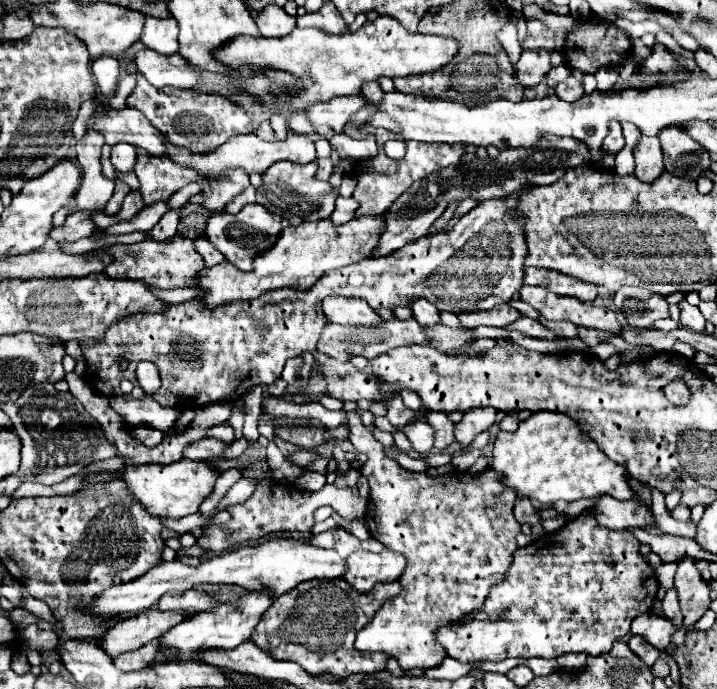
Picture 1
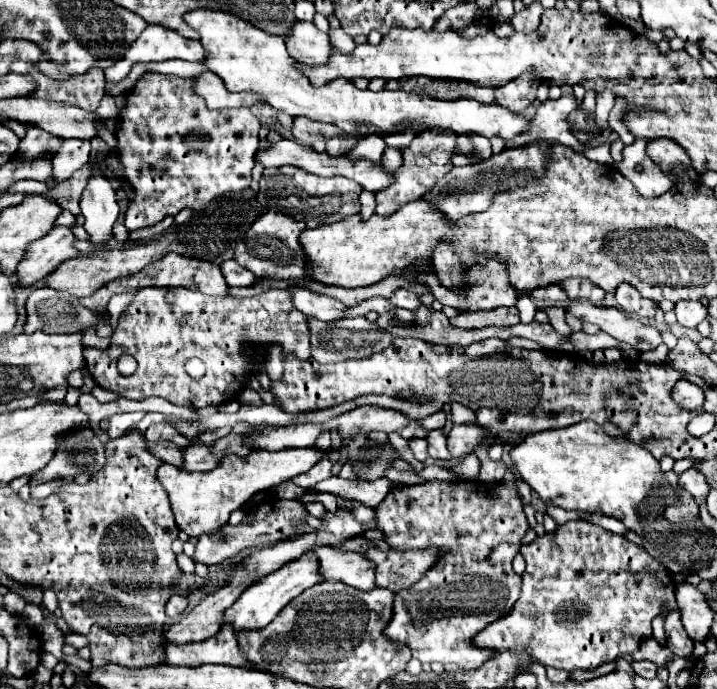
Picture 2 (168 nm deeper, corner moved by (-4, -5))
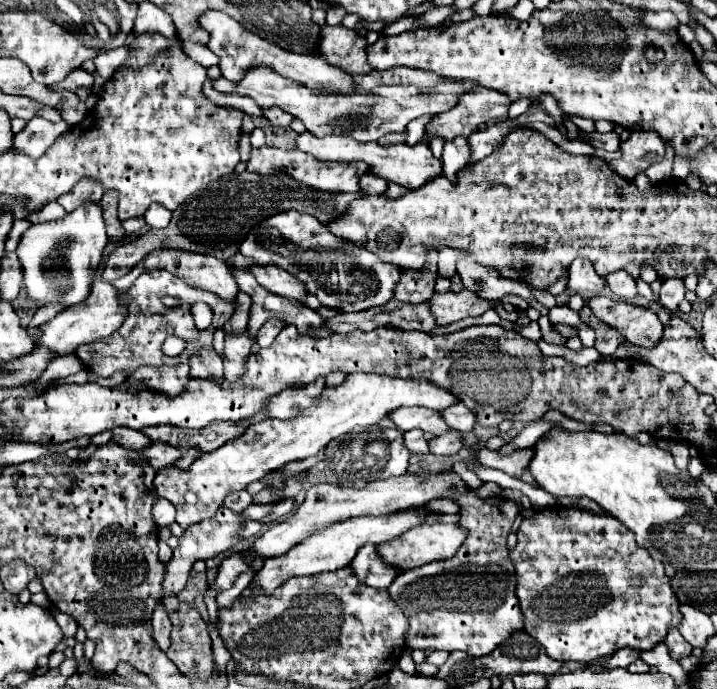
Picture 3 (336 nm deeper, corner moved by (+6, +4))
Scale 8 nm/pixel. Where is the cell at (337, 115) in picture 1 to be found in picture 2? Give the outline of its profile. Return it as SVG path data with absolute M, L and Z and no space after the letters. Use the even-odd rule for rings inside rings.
M295 117L293 119L293 127L291 127L291 135L297 143L301 145L313 145L315 139L327 139L327 133L339 133L341 129L335 125L323 125L321 121L313 121L309 117Z

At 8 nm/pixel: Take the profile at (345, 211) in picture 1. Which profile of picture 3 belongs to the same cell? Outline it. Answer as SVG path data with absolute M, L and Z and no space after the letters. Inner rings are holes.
M361 176L361 180L359 180L359 188L361 188L361 192L363 194L367 194L367 196L371 196L371 194L383 194L385 192L385 186L387 186L387 182L385 180L381 180L381 178L377 178L377 176Z

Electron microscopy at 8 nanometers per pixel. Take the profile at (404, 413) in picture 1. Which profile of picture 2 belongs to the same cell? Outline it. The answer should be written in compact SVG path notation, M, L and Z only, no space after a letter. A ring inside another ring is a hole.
M439 411L439 413L435 413L435 415L425 417L425 421L421 421L421 423L423 423L425 429L433 431L433 429L443 429L443 427L445 427L445 419L447 419L447 415L445 415L443 411Z

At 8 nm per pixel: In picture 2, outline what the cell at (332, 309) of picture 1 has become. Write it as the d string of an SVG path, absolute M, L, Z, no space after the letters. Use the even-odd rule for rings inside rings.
M289 285L289 291L291 291L295 309L307 317L317 317L321 321L337 321L343 317L345 309L347 309L347 305L343 305L337 299L331 299L327 295L317 295L317 293L297 287L297 285Z

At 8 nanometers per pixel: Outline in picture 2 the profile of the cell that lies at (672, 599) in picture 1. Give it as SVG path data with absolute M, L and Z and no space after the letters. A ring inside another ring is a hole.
M669 613L665 617L665 631L667 631L667 647L675 655L687 659L693 653L693 641L687 637L679 613Z

